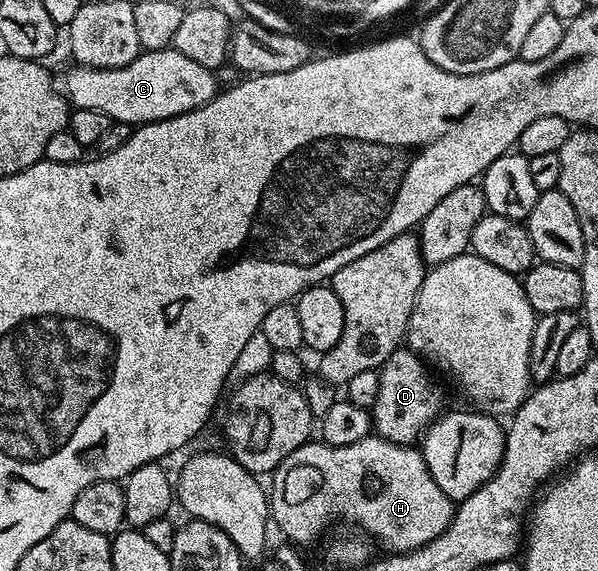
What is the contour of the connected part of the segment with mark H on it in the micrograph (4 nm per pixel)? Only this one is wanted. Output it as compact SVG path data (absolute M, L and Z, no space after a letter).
M378 435L362 437L357 443L349 443L348 445L325 445L322 443L302 445L297 447L297 451L293 451L289 456L283 458L282 468L282 473L284 472L283 478L269 485L269 517L273 522L274 528L276 525L287 536L284 538L288 542L294 543L299 547L304 547L303 545L309 544L310 541L317 540L334 521L356 521L364 529L360 529L364 534L370 535L376 542L379 540L387 548L387 551L394 551L396 554L409 553L412 549L422 549L424 545L429 544L433 539L437 539L437 535L444 533L449 527L452 515L456 511L456 506L452 500L434 482L433 475L427 470L426 461L418 448L410 445L398 445L392 441L386 441L385 438Z

